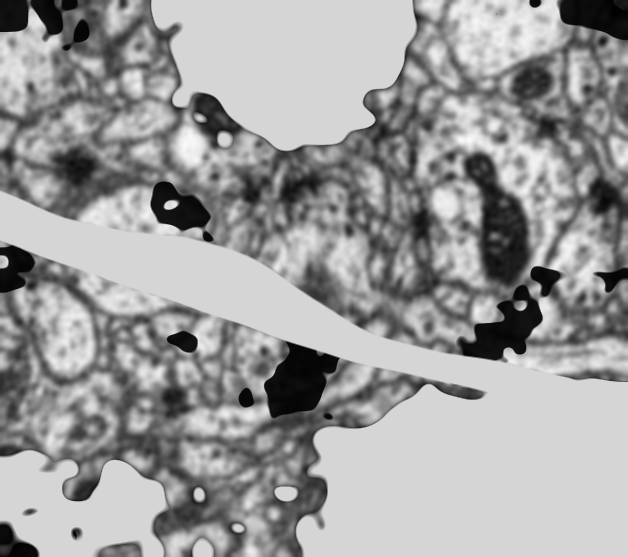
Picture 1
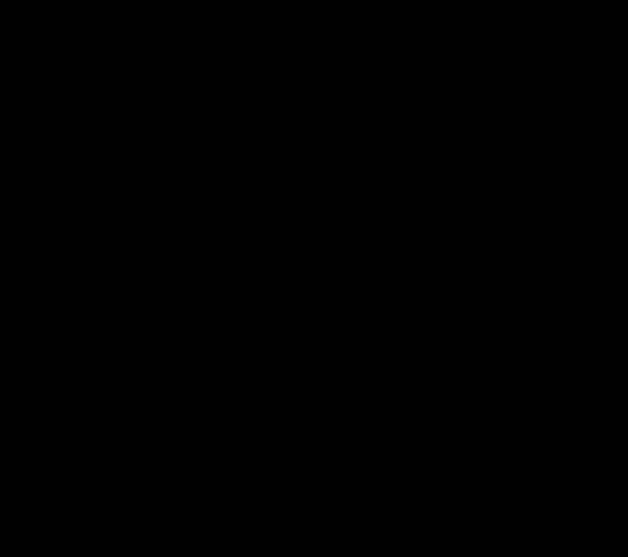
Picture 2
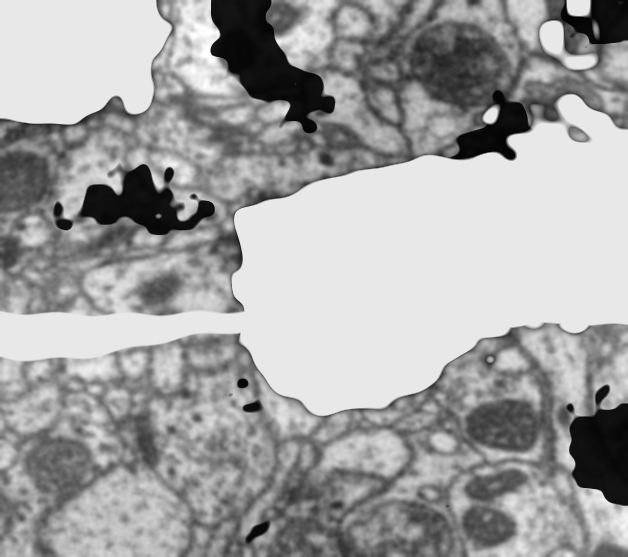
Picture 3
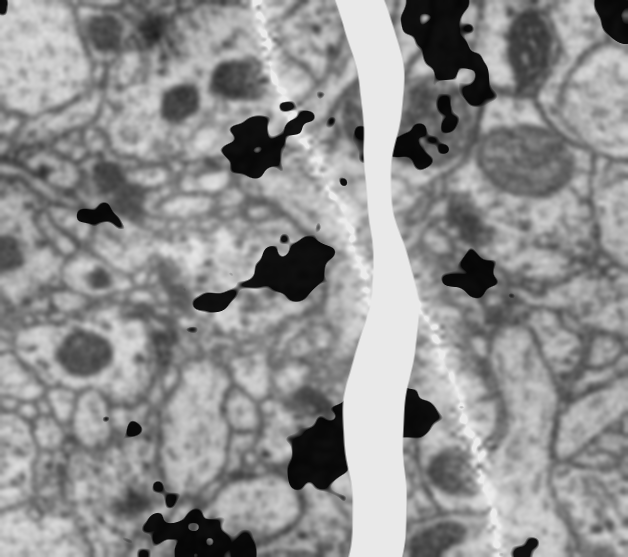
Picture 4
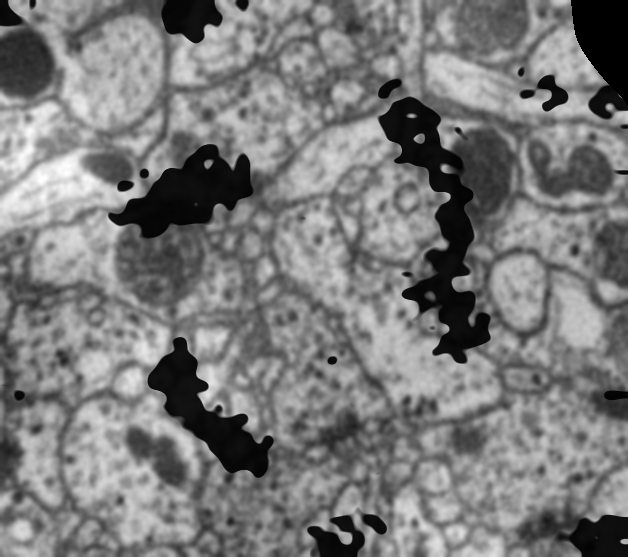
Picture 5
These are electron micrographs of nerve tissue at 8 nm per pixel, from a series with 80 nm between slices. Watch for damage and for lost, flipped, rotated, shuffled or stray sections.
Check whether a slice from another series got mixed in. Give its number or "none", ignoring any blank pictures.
none

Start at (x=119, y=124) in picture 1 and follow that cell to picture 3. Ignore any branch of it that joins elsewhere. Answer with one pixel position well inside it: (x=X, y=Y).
(x=168, y=376)

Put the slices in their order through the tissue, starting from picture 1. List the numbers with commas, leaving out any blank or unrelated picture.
1, 4, 3, 5

